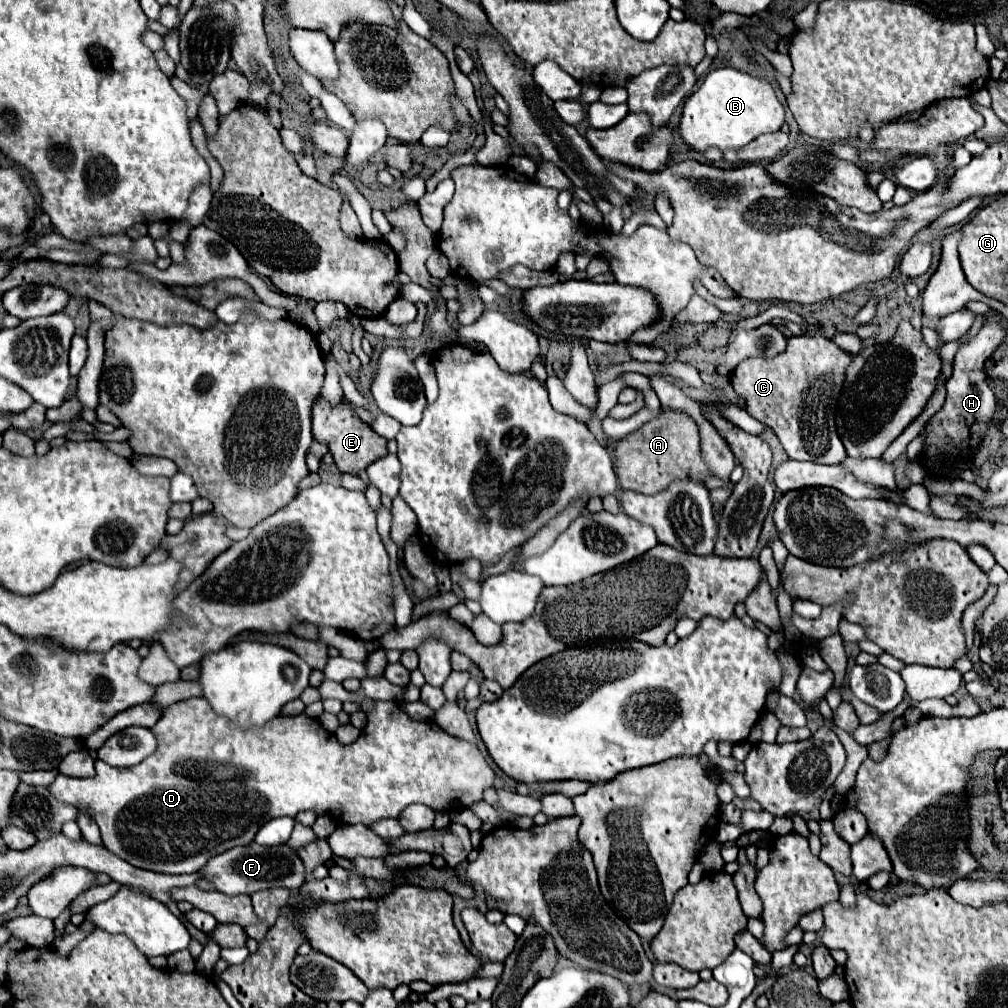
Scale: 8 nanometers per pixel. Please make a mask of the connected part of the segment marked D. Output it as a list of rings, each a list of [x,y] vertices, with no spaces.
[[[193,697],[187,701],[179,701],[167,709],[163,709],[159,721],[151,727],[151,731],[155,733],[159,747],[153,755],[149,755],[145,761],[141,761],[135,767],[111,767],[103,761],[97,763],[97,775],[93,779],[73,779],[67,775],[57,775],[57,779],[47,787],[51,795],[55,795],[55,799],[77,807],[79,811],[83,811],[85,815],[93,817],[95,823],[101,829],[101,839],[103,845],[115,853],[117,857],[121,857],[123,861],[139,867],[139,869],[147,869],[147,871],[157,871],[157,873],[171,873],[171,875],[181,875],[181,873],[197,873],[211,857],[233,849],[237,845],[249,845],[255,837],[255,833],[271,819],[275,817],[295,817],[299,811],[315,811],[317,815],[331,815],[333,819],[337,819],[339,823],[363,823],[363,825],[371,825],[375,821],[387,819],[387,817],[399,817],[399,813],[411,805],[411,803],[423,803],[427,807],[431,807],[433,811],[447,811],[451,807],[459,807],[465,809],[477,801],[483,799],[483,791],[493,787],[493,779],[495,773],[491,771],[491,767],[487,765],[487,761],[483,759],[483,755],[479,753],[479,749],[459,737],[453,737],[449,733],[445,733],[435,721],[415,721],[409,715],[403,713],[401,705],[393,703],[393,701],[377,701],[375,703],[375,711],[367,713],[367,725],[361,731],[359,739],[351,745],[341,745],[337,741],[335,735],[330,735],[317,719],[307,717],[305,713],[301,715],[291,715],[291,717],[275,717],[271,719],[267,725],[263,727],[255,727],[255,729],[235,729],[225,717],[215,715],[215,711],[209,707],[209,703],[203,697]]]

